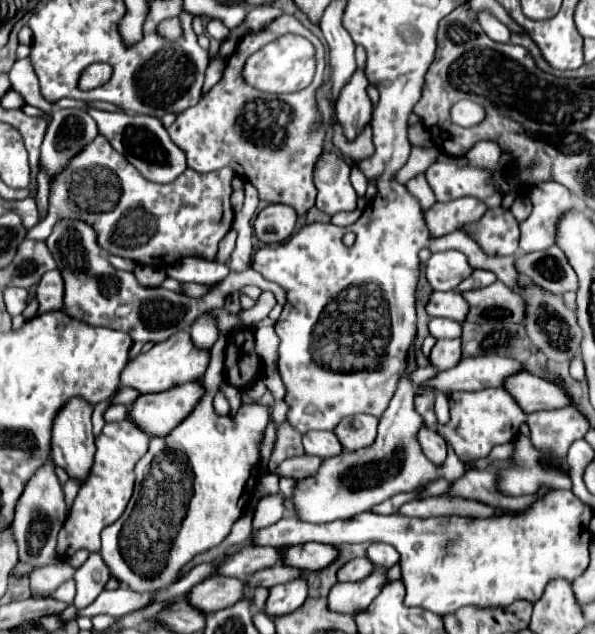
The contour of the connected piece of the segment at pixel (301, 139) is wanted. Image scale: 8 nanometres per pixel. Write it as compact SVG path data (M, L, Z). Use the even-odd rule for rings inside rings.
M280 16L266 28L248 32L236 46L236 52L228 58L222 80L194 106L184 110L176 122L168 128L170 138L186 152L188 166L196 172L210 172L230 166L238 176L248 178L264 202L280 202L296 208L298 216L306 214L316 200L316 186L312 180L312 170L322 154L324 132L316 130L318 110L314 92L324 80L326 70L326 48L322 42L302 26L294 16ZM282 34L302 34L316 46L316 76L312 84L300 92L292 94L268 94L248 86L242 78L244 60L260 50L270 40Z

